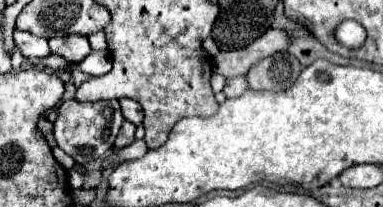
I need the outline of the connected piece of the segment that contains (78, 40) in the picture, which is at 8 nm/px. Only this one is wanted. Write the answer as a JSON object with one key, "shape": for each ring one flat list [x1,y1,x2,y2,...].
{"shape":[[58,36,52,38,48,46,52,54,58,54,68,62,82,62,92,52,86,36]]}

